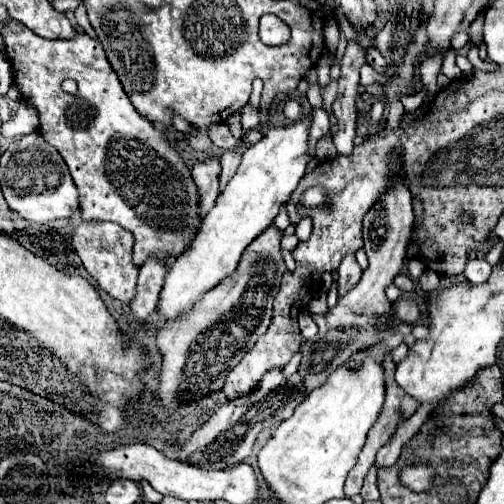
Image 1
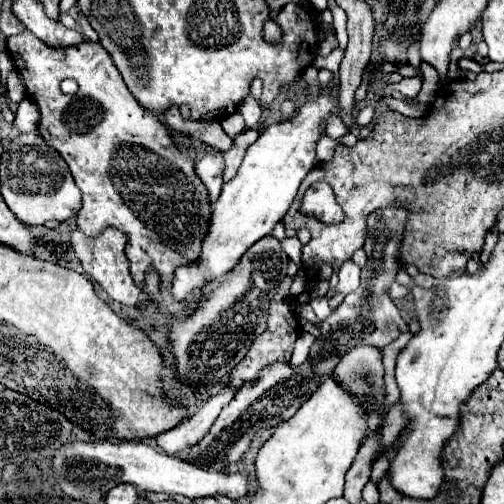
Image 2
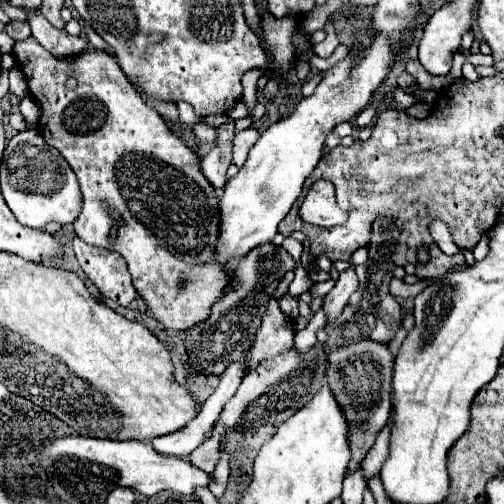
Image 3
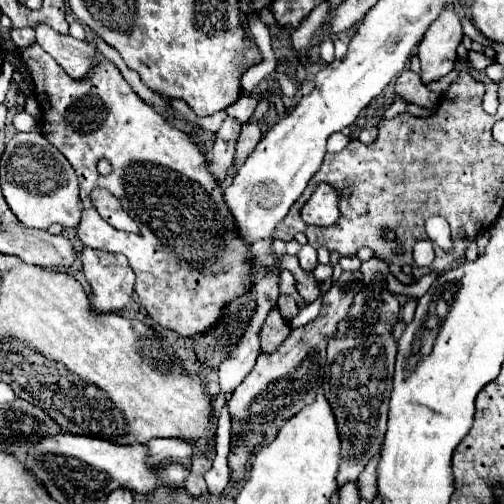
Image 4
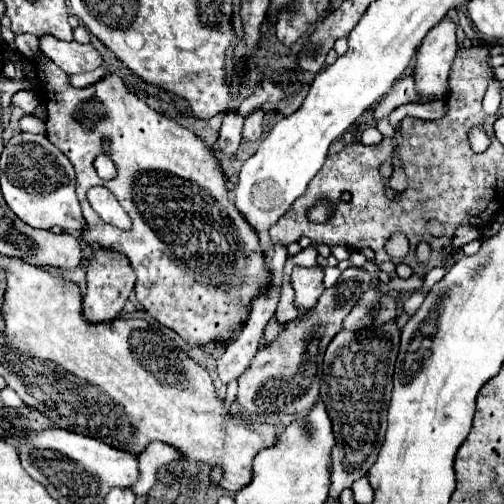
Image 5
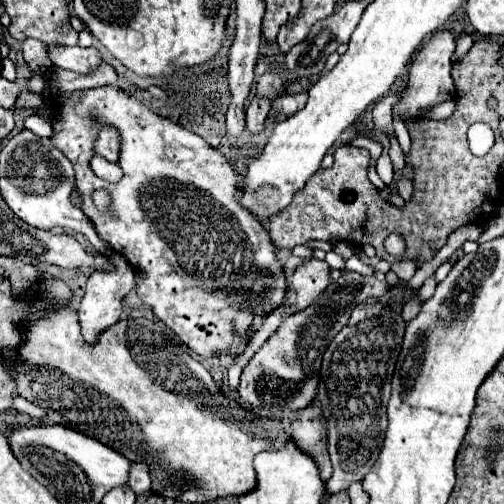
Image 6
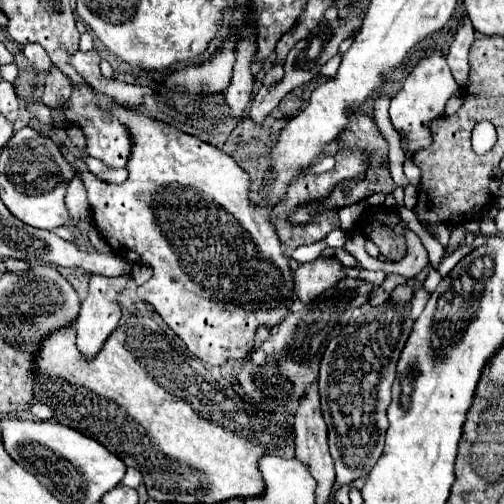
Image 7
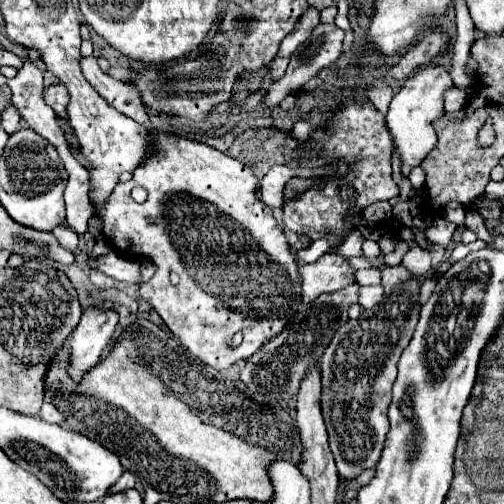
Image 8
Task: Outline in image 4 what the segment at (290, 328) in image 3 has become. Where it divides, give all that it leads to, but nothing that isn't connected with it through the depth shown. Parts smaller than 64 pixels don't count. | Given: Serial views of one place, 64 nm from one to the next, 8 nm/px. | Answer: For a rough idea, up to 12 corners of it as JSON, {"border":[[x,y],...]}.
{"border":[[274,306],[260,330],[260,352],[274,352],[290,324]]}

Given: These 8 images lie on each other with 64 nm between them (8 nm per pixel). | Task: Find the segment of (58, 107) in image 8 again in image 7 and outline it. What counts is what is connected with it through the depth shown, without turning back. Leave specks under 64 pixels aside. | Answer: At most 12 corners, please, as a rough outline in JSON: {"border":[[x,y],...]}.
{"border":[[52,66],[42,101],[62,106],[72,94],[72,82]]}

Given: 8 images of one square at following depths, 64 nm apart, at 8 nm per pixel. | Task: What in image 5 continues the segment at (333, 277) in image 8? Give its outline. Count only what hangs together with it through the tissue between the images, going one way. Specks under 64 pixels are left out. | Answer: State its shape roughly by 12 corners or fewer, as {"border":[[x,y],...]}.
{"border":[[294,266],[298,310],[308,310],[324,292],[320,266]]}

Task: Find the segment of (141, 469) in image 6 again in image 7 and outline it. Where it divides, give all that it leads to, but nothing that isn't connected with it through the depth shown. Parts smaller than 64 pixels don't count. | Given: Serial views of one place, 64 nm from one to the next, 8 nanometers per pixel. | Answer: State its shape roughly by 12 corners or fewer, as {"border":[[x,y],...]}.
{"border":[[128,468],[122,484],[138,488],[142,472],[138,468]]}

